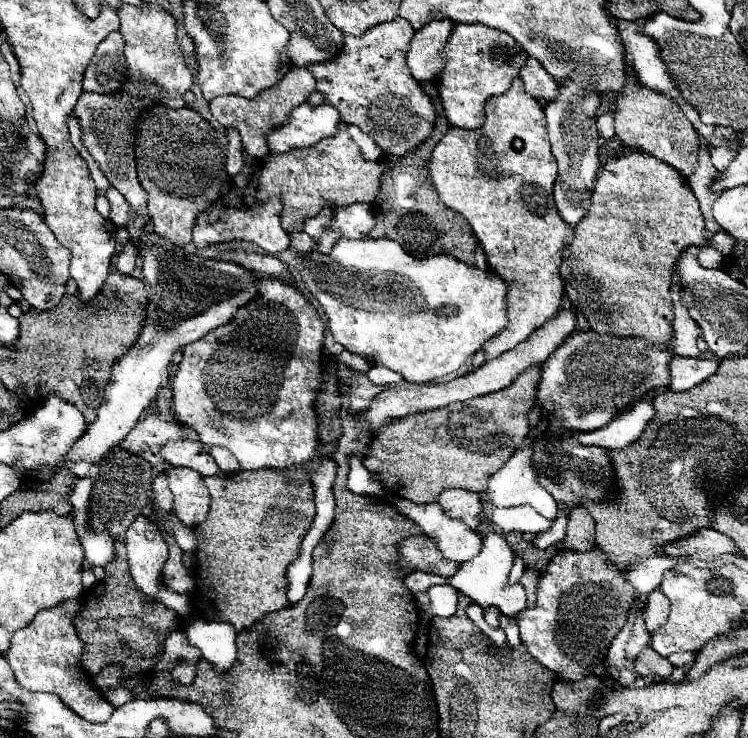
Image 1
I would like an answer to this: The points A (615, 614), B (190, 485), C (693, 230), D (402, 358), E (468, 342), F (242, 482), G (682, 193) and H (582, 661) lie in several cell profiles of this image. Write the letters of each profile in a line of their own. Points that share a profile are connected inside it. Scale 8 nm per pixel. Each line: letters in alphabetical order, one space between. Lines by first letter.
A H
B
C G
D E
F

